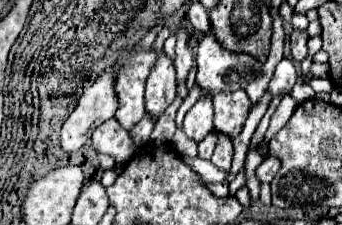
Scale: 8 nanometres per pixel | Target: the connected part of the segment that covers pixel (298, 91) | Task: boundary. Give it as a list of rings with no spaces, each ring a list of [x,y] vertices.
[[[296,83],[294,87],[292,87],[292,91],[290,91],[290,97],[294,97],[294,101],[296,103],[302,103],[302,101],[306,101],[306,99],[312,99],[316,93],[312,91],[312,87],[310,85],[302,85],[302,83]]]

